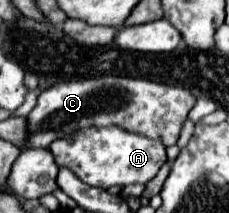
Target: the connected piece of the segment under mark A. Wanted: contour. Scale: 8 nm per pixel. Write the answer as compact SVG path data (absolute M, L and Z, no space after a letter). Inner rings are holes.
M117 126L109 128L87 128L77 130L71 136L59 138L49 146L57 166L69 168L77 178L89 186L111 188L111 186L127 186L127 184L147 184L159 168L167 162L165 146L159 140L143 138L139 134L127 134Z

